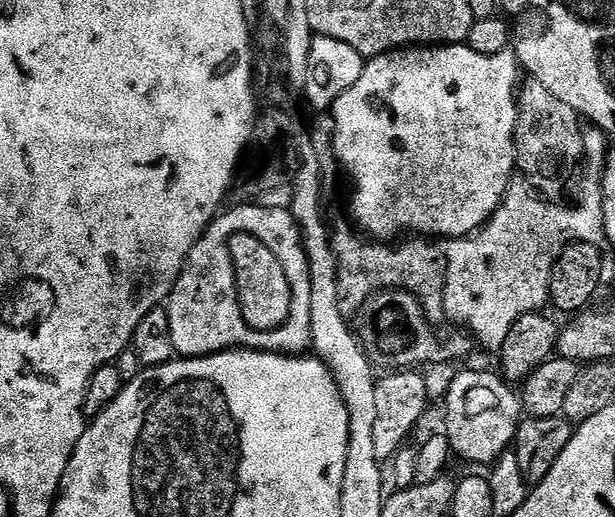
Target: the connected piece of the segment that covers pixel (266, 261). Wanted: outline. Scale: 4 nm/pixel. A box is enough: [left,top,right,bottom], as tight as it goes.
[227,233,292,332]

